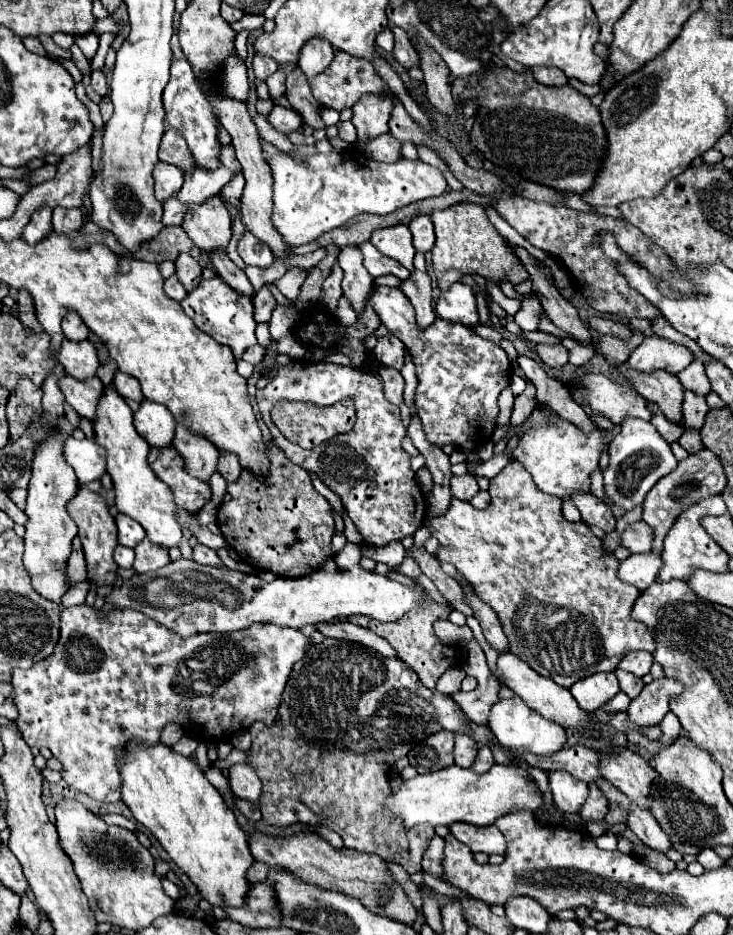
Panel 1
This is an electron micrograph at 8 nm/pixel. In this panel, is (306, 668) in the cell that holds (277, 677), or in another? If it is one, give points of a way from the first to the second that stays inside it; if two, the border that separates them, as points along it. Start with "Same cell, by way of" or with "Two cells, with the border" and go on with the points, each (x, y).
Two cells, with the border (277, 717), (283, 693), (293, 672), (293, 667), (295, 663), (303, 659), (307, 649), (312, 645)

